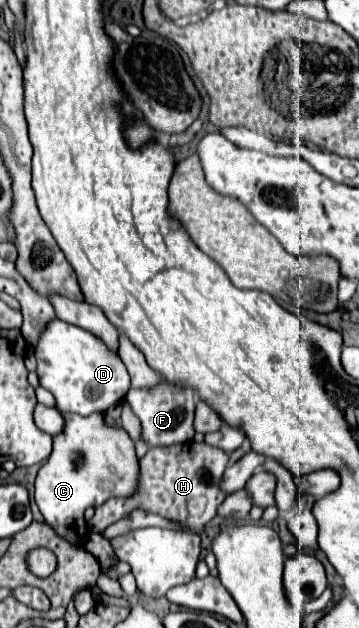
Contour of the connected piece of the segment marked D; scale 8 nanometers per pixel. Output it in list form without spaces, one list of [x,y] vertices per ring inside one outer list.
[[[52,319],[40,335],[42,337],[34,345],[38,365],[36,373],[40,385],[54,395],[60,411],[90,415],[92,411],[106,411],[110,405],[126,397],[130,389],[130,375],[120,357],[108,351],[98,337],[60,319]]]

